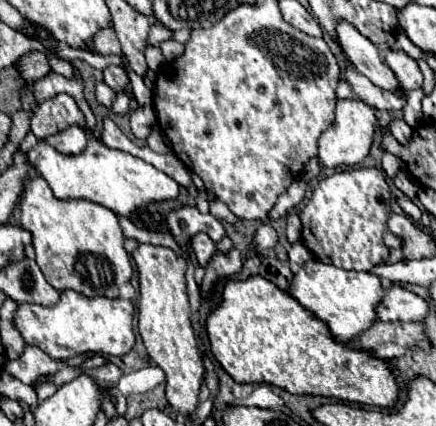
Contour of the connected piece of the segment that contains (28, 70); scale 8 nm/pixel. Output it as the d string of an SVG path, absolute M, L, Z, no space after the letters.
M27 53L27 55L23 55L21 61L19 61L19 67L21 67L21 77L27 81L27 85L35 83L37 79L45 77L51 71L45 53Z

